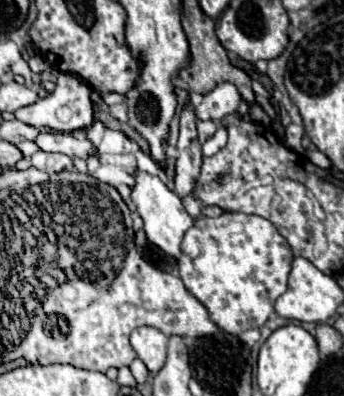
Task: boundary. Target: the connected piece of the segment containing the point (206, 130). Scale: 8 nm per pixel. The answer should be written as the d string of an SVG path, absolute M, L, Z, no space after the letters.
M198 121L198 141L204 145L206 139L210 139L216 133L216 125L212 121Z

